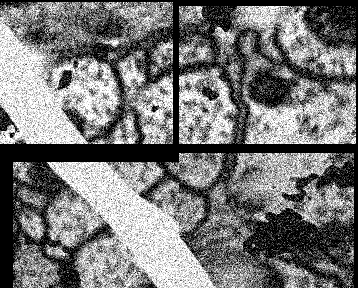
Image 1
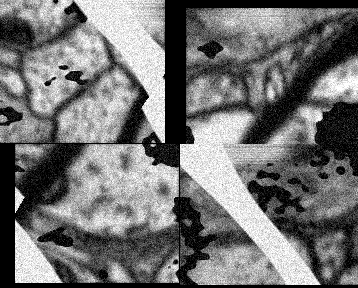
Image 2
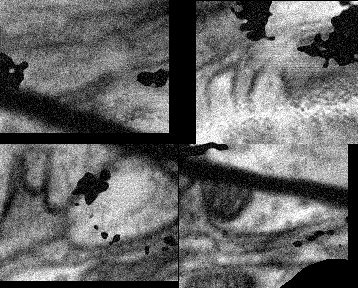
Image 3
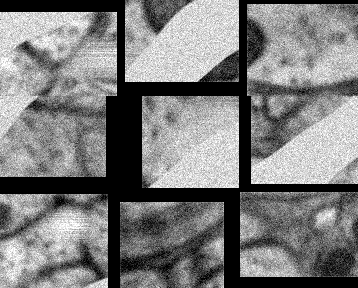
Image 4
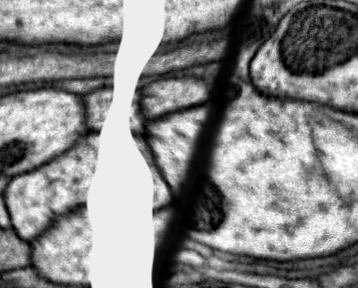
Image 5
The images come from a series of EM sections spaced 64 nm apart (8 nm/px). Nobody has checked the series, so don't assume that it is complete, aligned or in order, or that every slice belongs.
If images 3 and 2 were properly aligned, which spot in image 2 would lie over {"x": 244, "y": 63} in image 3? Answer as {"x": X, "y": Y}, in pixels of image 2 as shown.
{"x": 290, "y": 58}

